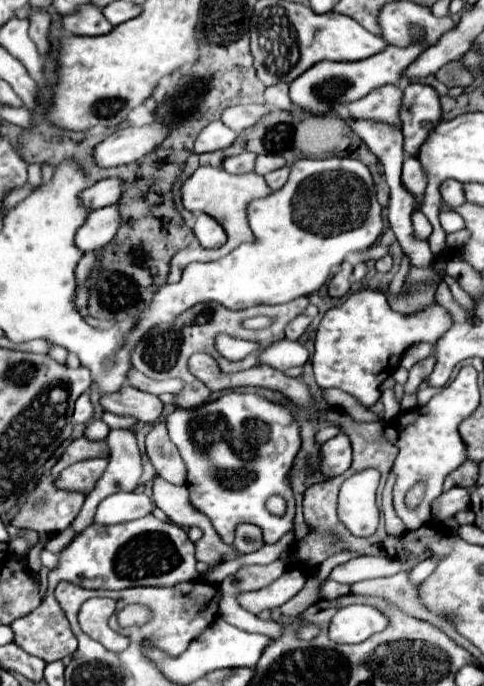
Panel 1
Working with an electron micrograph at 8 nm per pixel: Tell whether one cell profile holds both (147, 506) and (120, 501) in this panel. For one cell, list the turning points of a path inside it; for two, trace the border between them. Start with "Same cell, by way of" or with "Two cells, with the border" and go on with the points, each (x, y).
Same cell, by way of (134, 501)

